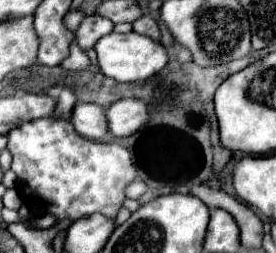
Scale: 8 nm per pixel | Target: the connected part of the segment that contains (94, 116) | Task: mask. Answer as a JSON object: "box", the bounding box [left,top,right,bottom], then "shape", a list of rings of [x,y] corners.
{"box":[72,103,108,141],"shape":[[[78,103],[72,113],[72,125],[78,135],[92,141],[104,141],[108,137],[108,123],[104,109],[94,103]]]}

